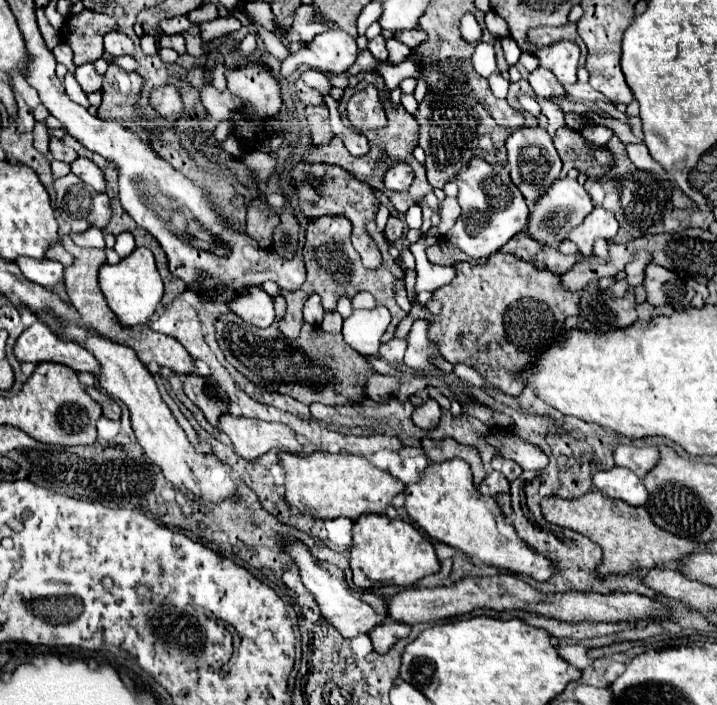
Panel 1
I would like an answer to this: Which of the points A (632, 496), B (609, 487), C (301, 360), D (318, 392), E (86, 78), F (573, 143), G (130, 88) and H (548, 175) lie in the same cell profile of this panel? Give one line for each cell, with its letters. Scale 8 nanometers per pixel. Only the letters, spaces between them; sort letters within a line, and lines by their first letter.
A B
C D
E
F
G
H

